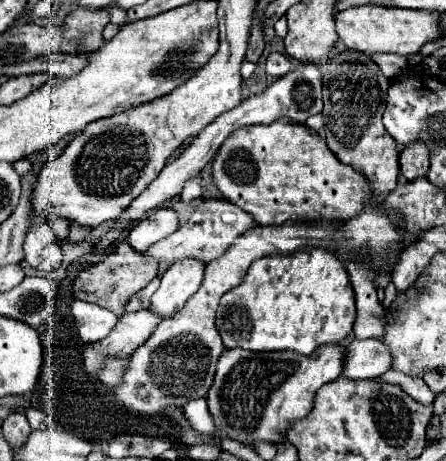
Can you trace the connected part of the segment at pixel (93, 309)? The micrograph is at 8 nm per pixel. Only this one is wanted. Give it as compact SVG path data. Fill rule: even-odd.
M78 298L70 302L70 310L74 316L74 324L78 326L78 336L84 340L84 344L106 338L118 322L118 316L110 314L110 310L82 302Z

